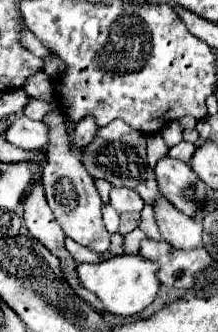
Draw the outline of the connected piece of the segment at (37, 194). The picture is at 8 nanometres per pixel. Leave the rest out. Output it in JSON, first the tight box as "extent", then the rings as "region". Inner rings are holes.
{"extent":[23,177,97,303],"region":[[[35,177],[33,185],[29,187],[29,191],[25,193],[25,199],[23,199],[23,205],[25,205],[25,215],[23,215],[23,221],[25,221],[25,227],[27,231],[39,239],[55,257],[59,257],[61,261],[61,269],[63,269],[63,275],[65,279],[69,281],[71,289],[87,303],[97,303],[97,295],[91,293],[89,289],[81,287],[79,283],[79,277],[77,277],[77,263],[75,259],[67,253],[67,249],[63,247],[63,239],[65,239],[65,233],[63,229],[59,227],[59,223],[55,221],[47,201],[45,201],[45,193],[43,193],[43,185],[41,185],[41,179]]]}

